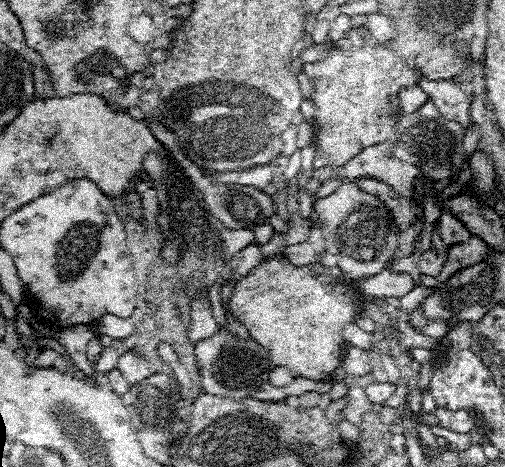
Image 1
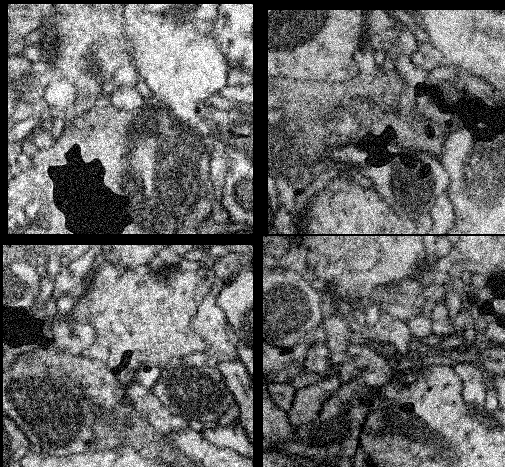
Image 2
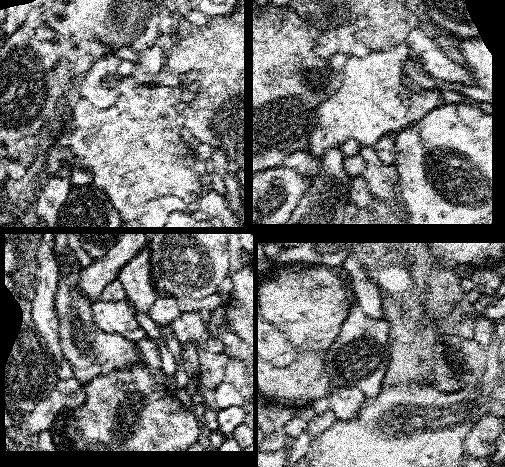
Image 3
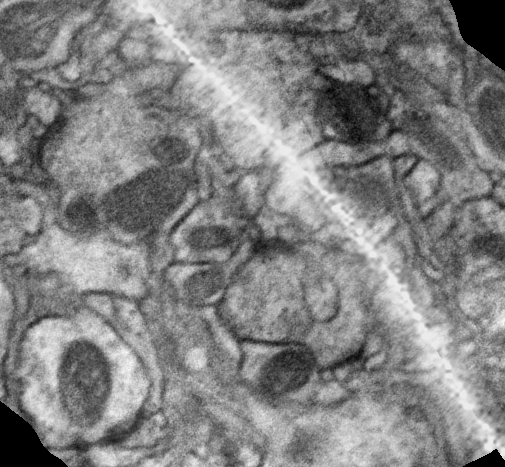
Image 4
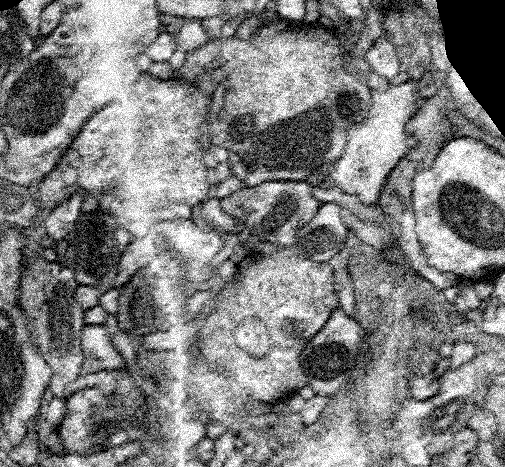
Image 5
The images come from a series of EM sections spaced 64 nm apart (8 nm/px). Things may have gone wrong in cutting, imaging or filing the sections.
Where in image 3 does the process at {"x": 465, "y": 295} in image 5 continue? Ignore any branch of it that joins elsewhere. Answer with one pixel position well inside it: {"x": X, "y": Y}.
{"x": 484, "y": 281}

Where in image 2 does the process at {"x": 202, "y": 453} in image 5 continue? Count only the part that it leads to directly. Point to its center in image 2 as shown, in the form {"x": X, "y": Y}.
{"x": 464, "y": 321}

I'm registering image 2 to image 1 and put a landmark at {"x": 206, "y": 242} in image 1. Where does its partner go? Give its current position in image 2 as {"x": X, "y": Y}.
{"x": 286, "y": 155}

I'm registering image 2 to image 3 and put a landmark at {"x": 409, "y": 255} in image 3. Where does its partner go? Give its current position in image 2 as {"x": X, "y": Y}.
{"x": 330, "y": 105}

